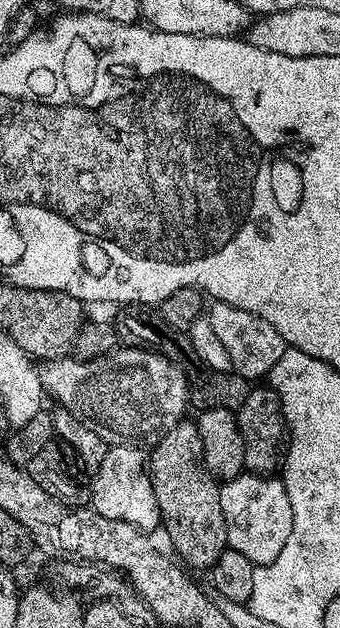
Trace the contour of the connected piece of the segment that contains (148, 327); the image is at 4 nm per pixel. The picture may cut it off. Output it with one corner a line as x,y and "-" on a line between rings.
127,303
122,306
117,320
117,333
120,338
136,337
140,346
153,349
162,357
167,357
187,377
187,399
192,410
229,409
237,411
241,403
251,394
252,386
248,378
237,375
234,371
213,371
201,363
197,351
193,351
186,333
178,333
165,319
161,319
158,308

